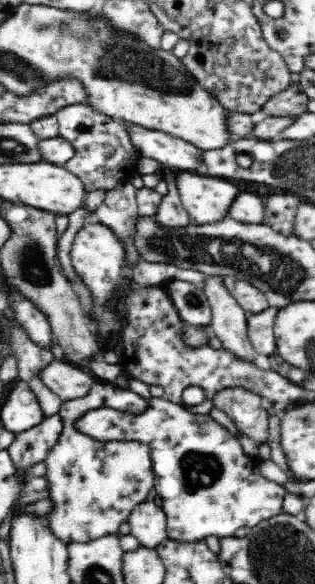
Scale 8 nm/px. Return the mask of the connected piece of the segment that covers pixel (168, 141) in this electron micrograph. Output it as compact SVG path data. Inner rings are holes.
M124 122L124 125L128 129L130 140L142 156L157 160L166 168L175 171L188 170L206 174L201 148L166 132L142 128L129 122Z

